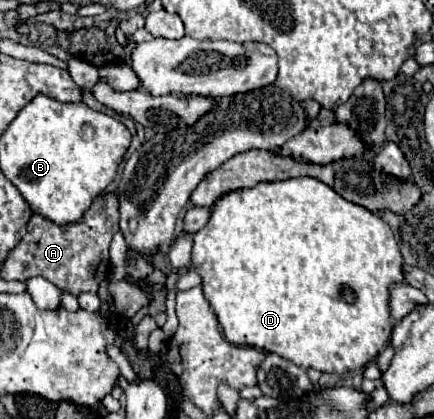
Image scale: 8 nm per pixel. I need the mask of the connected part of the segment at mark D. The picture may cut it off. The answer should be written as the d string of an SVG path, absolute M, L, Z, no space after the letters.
M289 178L281 182L259 182L253 188L231 190L223 194L211 206L211 218L207 226L193 234L193 248L191 248L191 264L193 270L201 276L203 294L209 300L211 308L217 314L217 320L223 328L223 334L229 342L239 346L253 346L265 352L275 352L287 360L293 360L301 368L315 368L319 372L337 372L345 374L351 370L363 368L371 358L375 358L391 336L391 316L389 316L389 286L393 282L403 282L401 264L403 256L397 248L397 240L393 240L391 228L381 220L379 214L353 204L339 196L331 186L323 184L317 178Z

